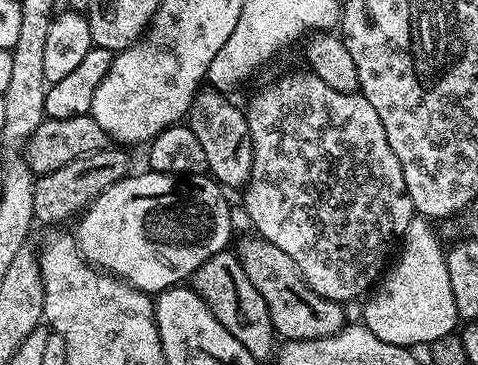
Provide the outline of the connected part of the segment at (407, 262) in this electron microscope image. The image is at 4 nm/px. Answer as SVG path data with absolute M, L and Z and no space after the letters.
M421 215L410 220L400 238L398 258L396 253L392 264L365 298L367 301L362 309L361 324L384 343L426 347L431 341L454 333L459 328L456 299L452 299L452 283L448 280L446 249L438 242L438 233L430 225L433 224Z

